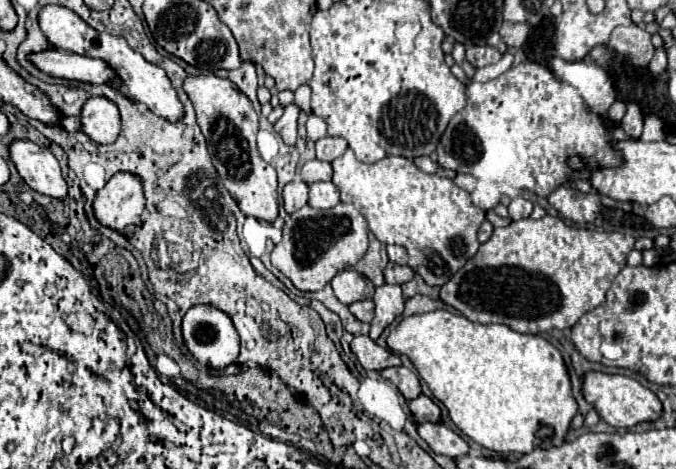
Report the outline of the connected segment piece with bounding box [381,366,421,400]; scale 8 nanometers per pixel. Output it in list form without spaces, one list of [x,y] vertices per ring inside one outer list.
[[[405,366],[385,368],[385,370],[381,372],[381,376],[387,378],[389,382],[393,382],[393,384],[399,388],[399,392],[405,396],[405,400],[413,400],[413,398],[417,398],[417,396],[421,394],[419,376],[417,376],[413,370],[405,368]]]

